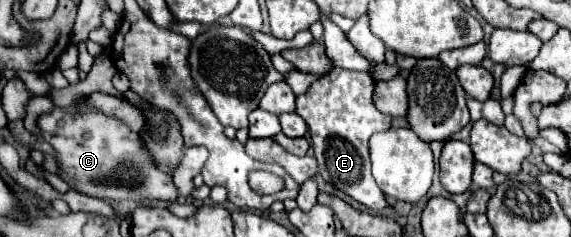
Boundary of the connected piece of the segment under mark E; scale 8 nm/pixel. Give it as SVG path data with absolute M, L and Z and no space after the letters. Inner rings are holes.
M333 68L329 74L313 82L305 94L297 96L295 112L303 116L309 126L315 158L319 162L319 174L337 190L365 204L369 210L383 212L387 208L387 202L371 176L369 138L373 132L389 130L391 116L375 108L373 90L375 80L367 72Z

